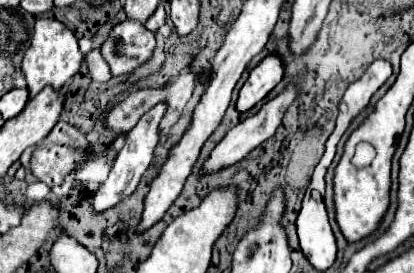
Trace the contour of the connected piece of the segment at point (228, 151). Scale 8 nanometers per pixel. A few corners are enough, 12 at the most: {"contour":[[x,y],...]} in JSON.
{"contour":[[294,84],[236,124],[200,174],[234,166],[274,136],[298,96]]}

